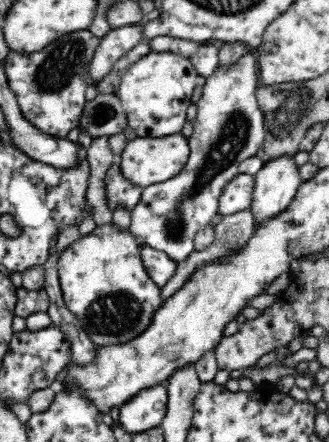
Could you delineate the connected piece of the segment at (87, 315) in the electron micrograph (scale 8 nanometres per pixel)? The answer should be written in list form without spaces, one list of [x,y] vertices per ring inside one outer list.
[[[103,225],[101,230],[79,237],[58,258],[59,287],[67,309],[79,319],[79,326],[97,348],[122,345],[147,330],[162,305],[160,286],[149,277],[140,256],[140,242],[129,231],[115,225]]]

